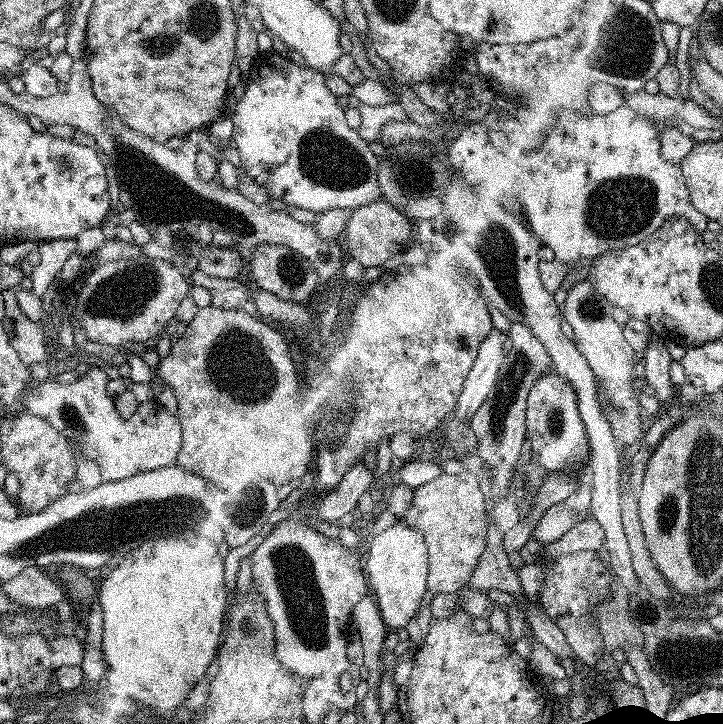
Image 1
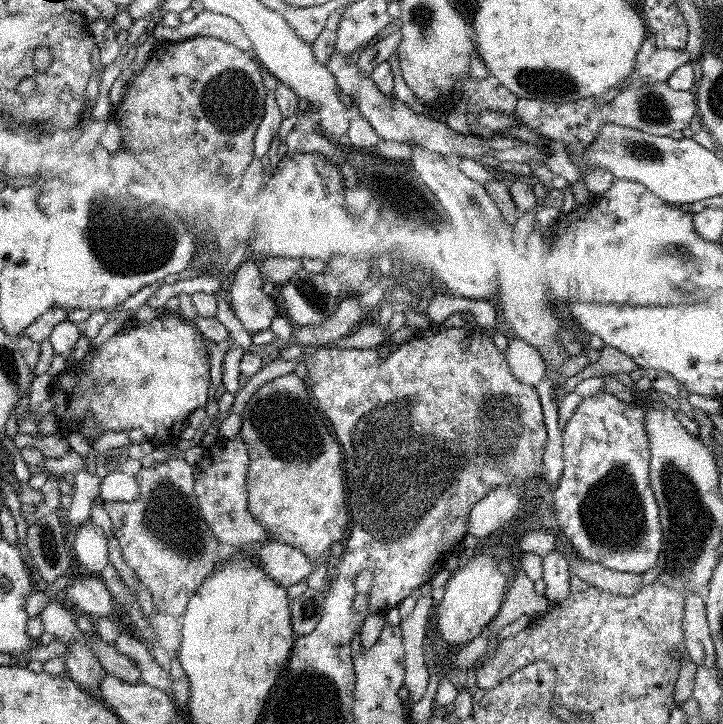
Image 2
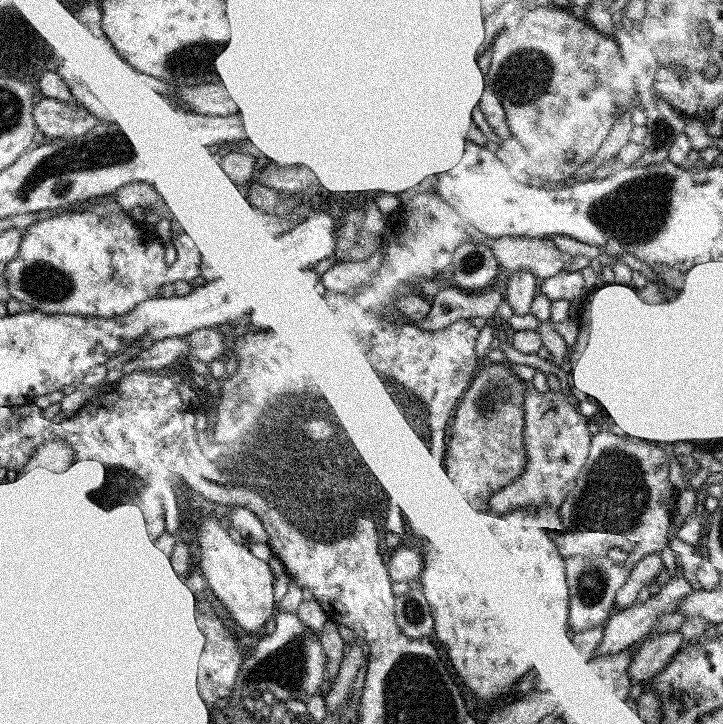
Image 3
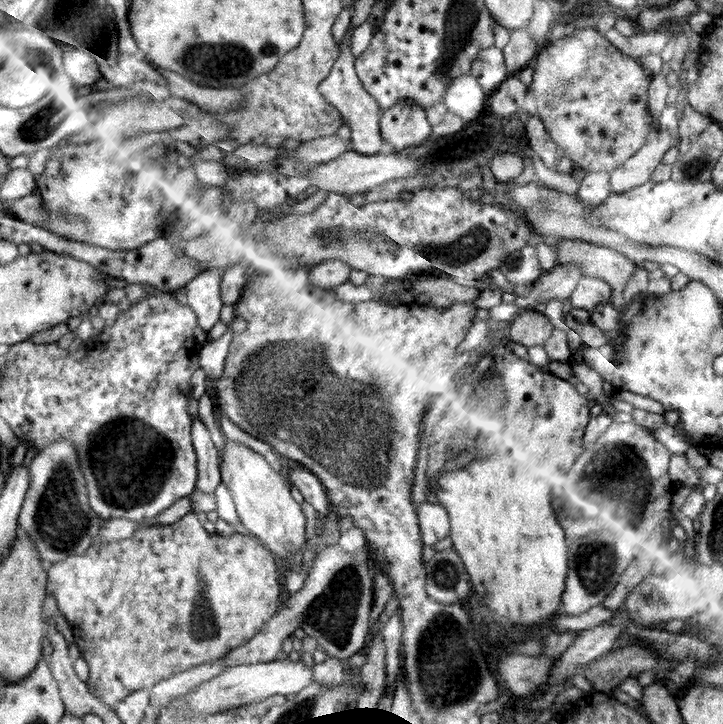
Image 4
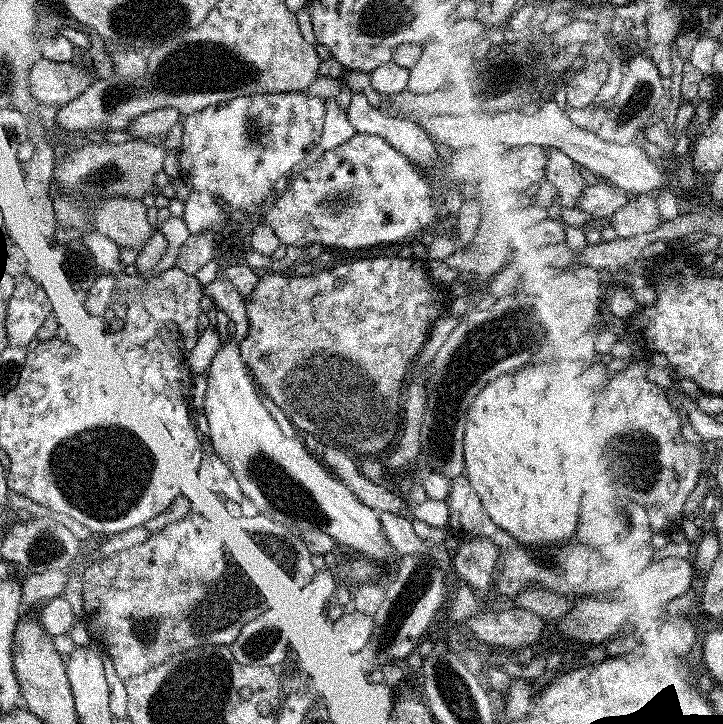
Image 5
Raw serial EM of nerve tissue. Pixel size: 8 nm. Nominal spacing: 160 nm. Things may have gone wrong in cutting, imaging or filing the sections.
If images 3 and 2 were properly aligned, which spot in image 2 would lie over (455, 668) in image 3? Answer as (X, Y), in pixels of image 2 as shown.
(269, 676)

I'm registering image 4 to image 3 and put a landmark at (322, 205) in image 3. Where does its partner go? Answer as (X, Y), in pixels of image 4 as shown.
(312, 197)

